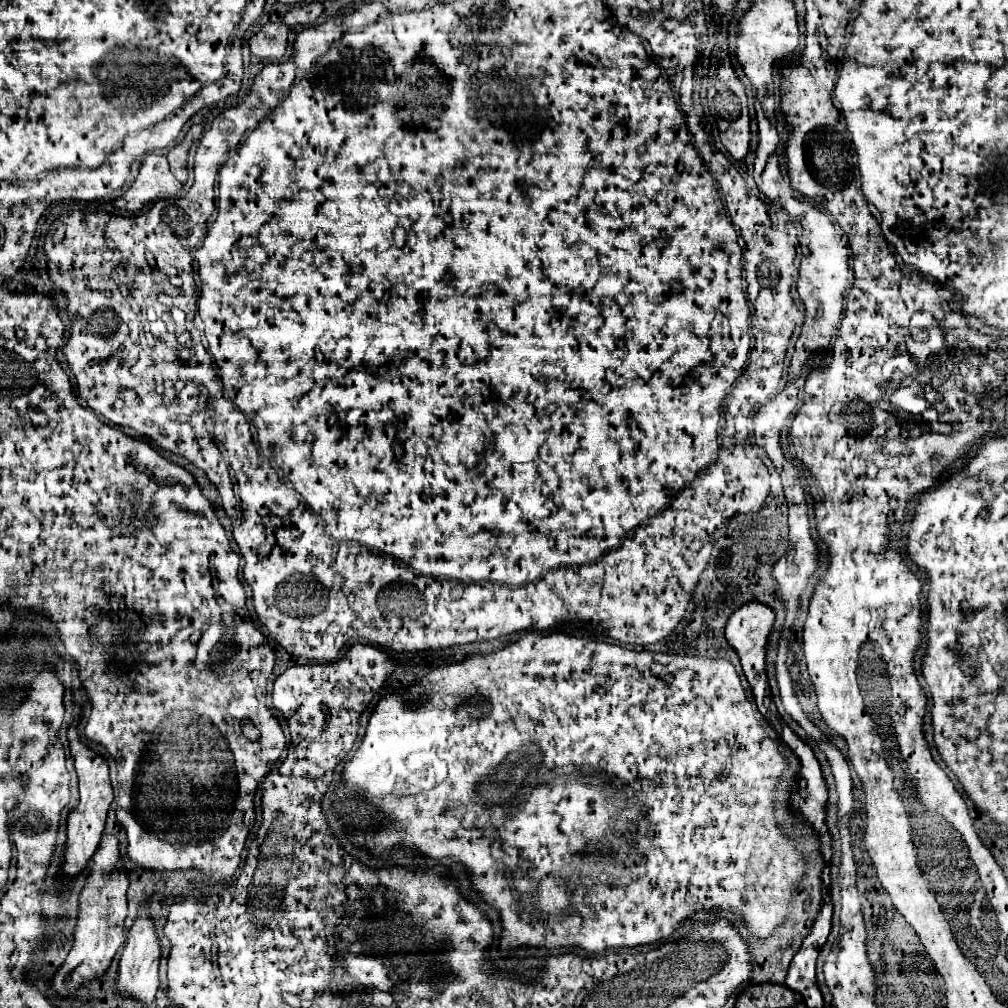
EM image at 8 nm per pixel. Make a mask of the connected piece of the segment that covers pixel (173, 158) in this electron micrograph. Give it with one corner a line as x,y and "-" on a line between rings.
184,140
182,144
174,146
170,152
168,152
168,162
170,162
170,172
184,184
188,180
188,170
186,170
186,156
188,156
188,150
190,150
192,142
190,140

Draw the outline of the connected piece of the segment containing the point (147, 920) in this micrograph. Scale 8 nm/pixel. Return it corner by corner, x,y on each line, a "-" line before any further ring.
140,910
138,916
134,918
132,928
128,930
128,938
126,938
126,944
122,948
120,980
118,980
116,990
128,992
146,1004
154,1002
154,996
158,990
158,966
160,966
160,958
162,958
160,950
162,950
162,944
156,936
156,928
154,928
152,918
150,918
150,914

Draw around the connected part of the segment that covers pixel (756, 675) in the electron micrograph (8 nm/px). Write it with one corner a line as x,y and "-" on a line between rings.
752,600
752,602
746,602
742,604
726,622
726,640
728,644
736,650
736,654
740,656
740,664
742,664
742,670
744,670
744,676
752,688
752,694
756,700
764,700
766,696
770,696
770,688
768,688
768,682
766,682
766,672
764,672
764,652
766,652
766,642
768,642
768,634
772,630
772,624
774,624
774,612

